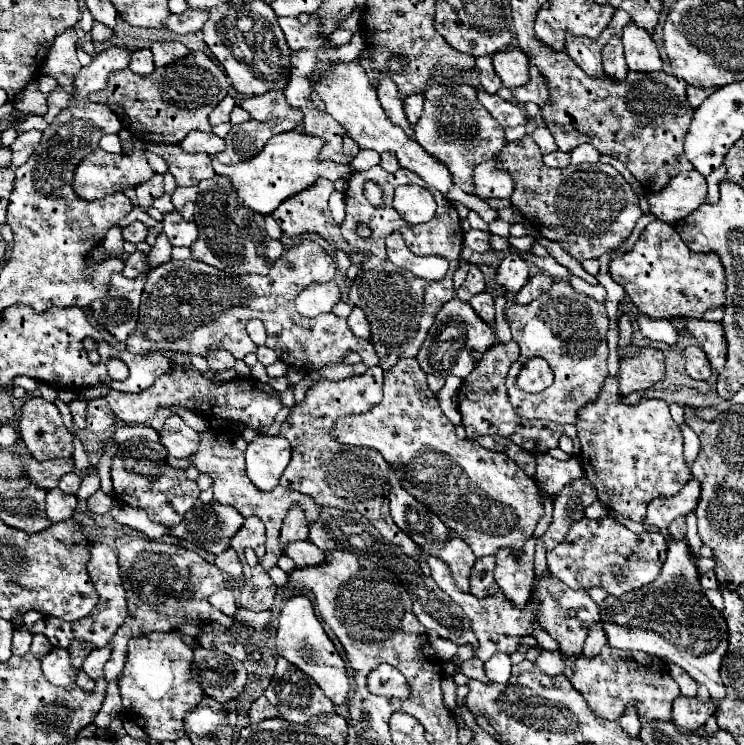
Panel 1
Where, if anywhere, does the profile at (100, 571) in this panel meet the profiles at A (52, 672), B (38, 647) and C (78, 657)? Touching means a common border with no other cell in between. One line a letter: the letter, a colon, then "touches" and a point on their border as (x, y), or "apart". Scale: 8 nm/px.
A: touches (60, 647)
B: touches (48, 639)
C: touches (82, 640)

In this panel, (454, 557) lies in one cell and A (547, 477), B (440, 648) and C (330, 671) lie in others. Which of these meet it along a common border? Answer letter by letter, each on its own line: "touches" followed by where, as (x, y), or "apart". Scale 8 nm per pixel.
A: apart
B: apart
C: apart

